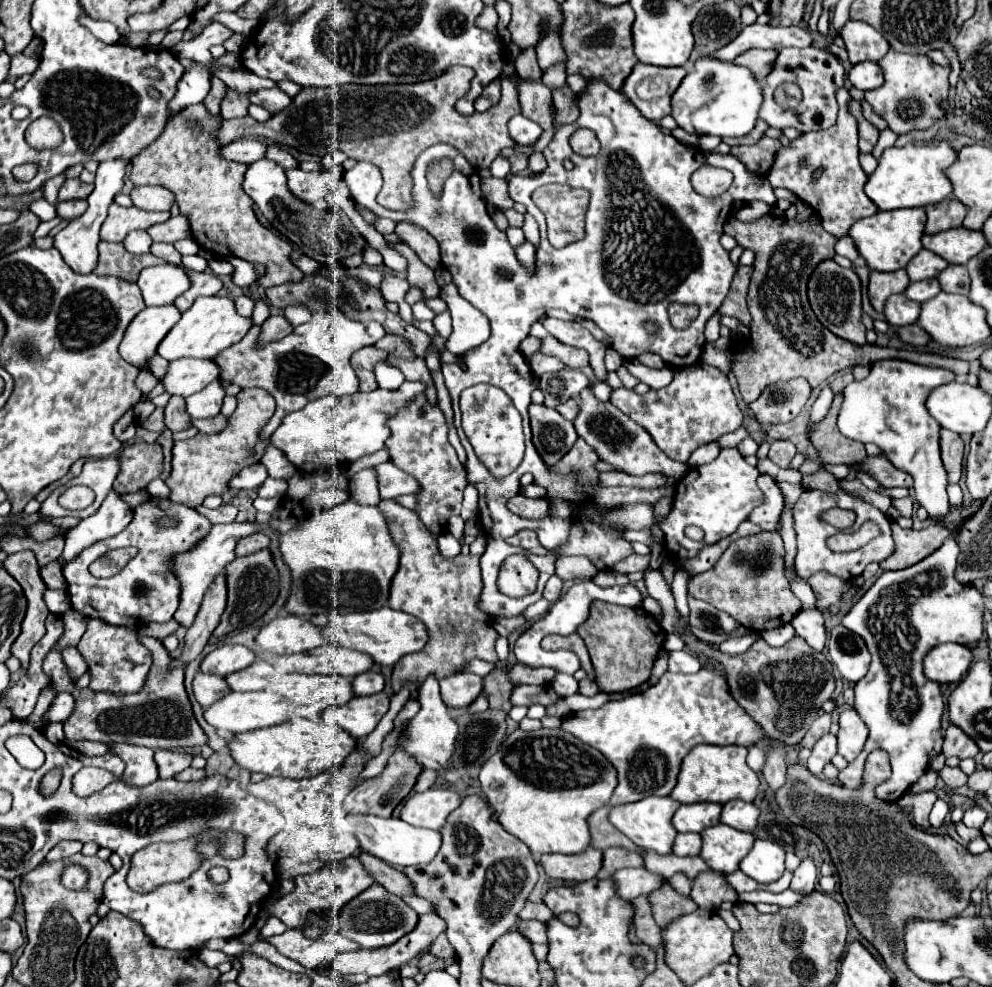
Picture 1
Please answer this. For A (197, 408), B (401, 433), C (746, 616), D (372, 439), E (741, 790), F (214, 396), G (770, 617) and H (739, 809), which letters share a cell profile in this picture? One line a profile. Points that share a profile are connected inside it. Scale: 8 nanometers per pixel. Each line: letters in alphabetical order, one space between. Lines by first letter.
A F
B
C G
D
E
H

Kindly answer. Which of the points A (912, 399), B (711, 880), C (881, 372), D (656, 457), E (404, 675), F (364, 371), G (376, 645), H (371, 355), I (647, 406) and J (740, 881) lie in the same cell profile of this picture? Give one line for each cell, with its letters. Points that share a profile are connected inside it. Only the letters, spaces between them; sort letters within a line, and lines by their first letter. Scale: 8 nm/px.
A C
B
D
E
F H
G
I
J

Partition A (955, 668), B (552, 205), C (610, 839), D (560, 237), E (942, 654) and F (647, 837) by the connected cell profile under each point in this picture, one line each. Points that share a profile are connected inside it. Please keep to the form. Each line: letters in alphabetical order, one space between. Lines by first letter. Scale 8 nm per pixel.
A E
B D
C
F

